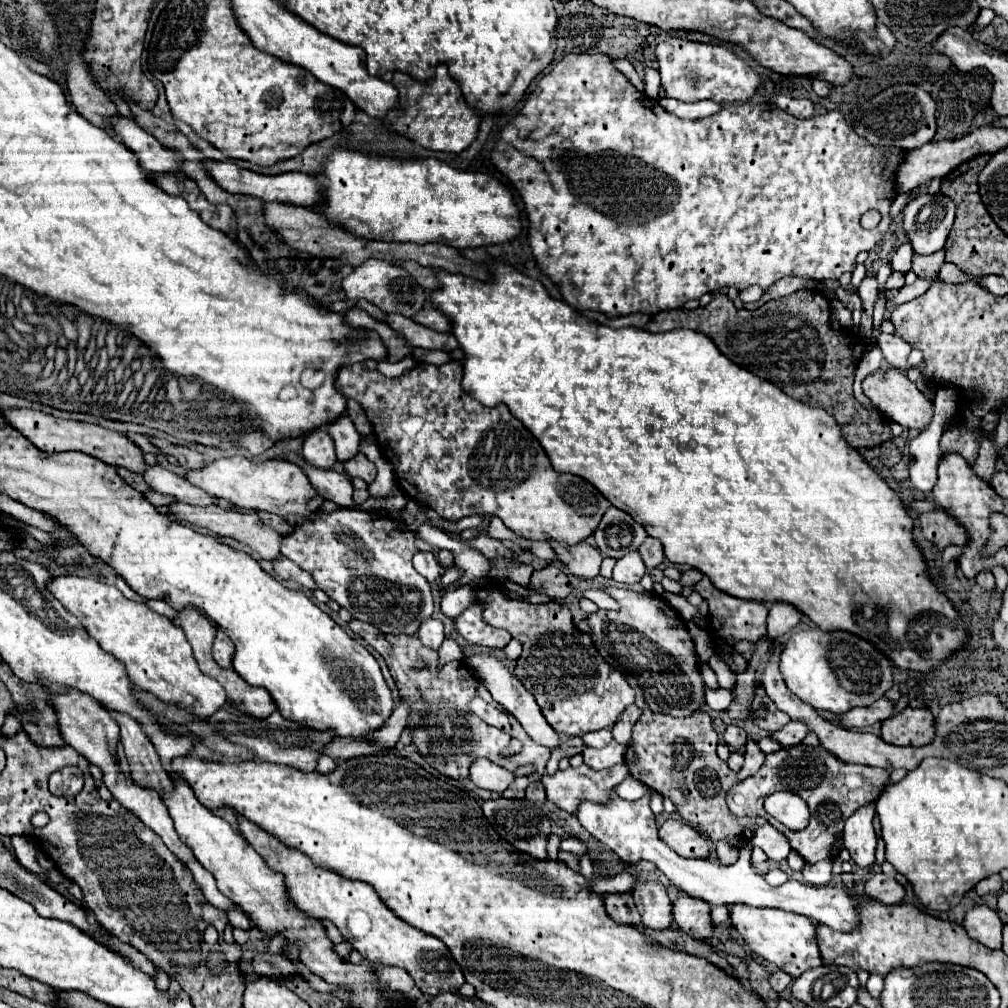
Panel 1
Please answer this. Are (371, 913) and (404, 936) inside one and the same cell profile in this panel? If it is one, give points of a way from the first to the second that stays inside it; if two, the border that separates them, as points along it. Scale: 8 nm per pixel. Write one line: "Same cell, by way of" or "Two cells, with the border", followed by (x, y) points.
Same cell, by way of (401, 939)

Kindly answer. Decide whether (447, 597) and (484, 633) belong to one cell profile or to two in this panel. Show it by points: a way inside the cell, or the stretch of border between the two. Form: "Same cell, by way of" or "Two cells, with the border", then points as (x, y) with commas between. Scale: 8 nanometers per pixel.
Two cells, with the border (453, 619), (462, 614), (470, 604), (477, 601)

